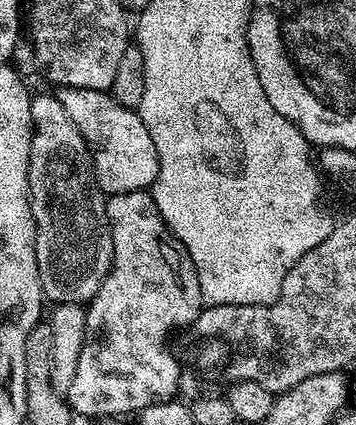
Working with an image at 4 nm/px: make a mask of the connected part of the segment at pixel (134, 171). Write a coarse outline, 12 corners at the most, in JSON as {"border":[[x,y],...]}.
{"border":[[105,90],[56,94],[103,194],[150,190],[156,144]]}

